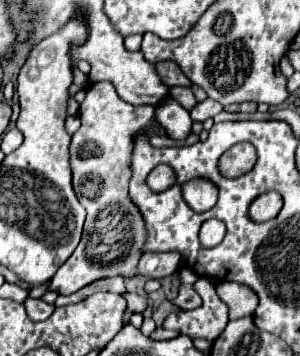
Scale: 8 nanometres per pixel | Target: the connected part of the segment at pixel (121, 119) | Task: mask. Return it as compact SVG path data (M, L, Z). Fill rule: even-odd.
M94 83L88 87L86 99L80 105L80 121L82 127L74 133L70 145L72 185L88 215L80 245L50 279L48 291L56 291L58 295L76 293L84 285L102 277L122 275L124 279L130 279L138 275L136 265L142 257L146 231L138 207L132 203L132 199L128 199L128 183L132 177L132 139L136 137L136 131L146 129L150 143L155 148L194 145L199 141L199 136L195 137L193 132L186 141L174 141L154 133L152 125L156 119L152 107L134 107L122 101L112 83Z

